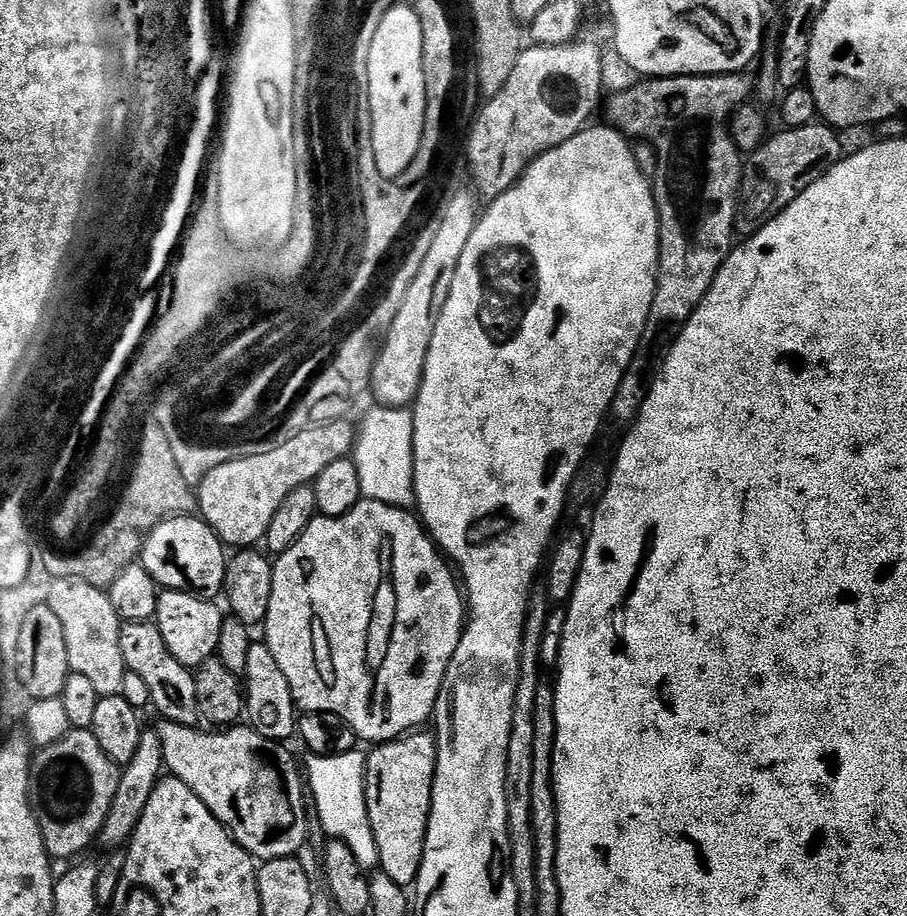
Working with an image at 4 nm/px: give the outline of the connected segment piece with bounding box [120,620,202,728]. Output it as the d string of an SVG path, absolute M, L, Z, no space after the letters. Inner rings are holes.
M146 620L121 623L120 645L125 669L138 674L146 682L151 707L156 707L163 719L191 728L197 727L202 717L198 710L195 675L182 662L178 662L174 654L170 654L166 638L162 638L162 630L158 630L156 623Z

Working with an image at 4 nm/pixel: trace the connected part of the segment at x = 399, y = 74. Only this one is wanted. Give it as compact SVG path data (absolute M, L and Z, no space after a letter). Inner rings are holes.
M411 3L396 4L388 13L380 16L380 25L374 34L374 42L370 42L370 62L366 77L368 92L366 98L370 102L370 118L374 122L372 141L374 142L374 162L378 166L378 174L388 180L398 178L410 162L418 154L418 146L424 137L424 119L428 109L428 87L424 73L424 31L418 14Z

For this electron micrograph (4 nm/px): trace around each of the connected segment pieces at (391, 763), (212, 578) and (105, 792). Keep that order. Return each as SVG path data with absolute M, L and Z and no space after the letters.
M413 730L397 740L375 745L364 761L366 810L378 846L378 868L405 890L411 889L418 878L432 809L436 737L424 731L428 730Z
M185 514L183 516L170 516L164 520L158 526L154 526L154 530L144 540L144 548L141 550L138 560L139 563L143 564L144 569L150 574L150 578L154 578L154 582L164 590L169 592L192 592L195 596L202 596L205 598L216 598L223 593L224 590L224 579L226 578L226 570L228 569L229 557L226 553L226 546L219 538L214 534L214 530L210 527L199 515L196 514Z
M78 728L71 732L67 732L66 735L62 737L62 739L60 739L58 742L54 742L54 746L46 746L45 748L41 748L35 753L35 755L33 755L32 767L28 770L28 797L30 798L30 802L32 803L32 809L34 810L34 818L36 819L36 821L38 822L38 826L42 830L42 838L44 839L44 845L46 846L46 850L48 851L49 857L51 857L53 861L59 862L59 860L68 859L68 861L71 861L73 858L76 858L71 858L71 856L76 856L79 854L79 852L86 851L87 848L91 846L91 844L95 845L97 843L100 831L102 830L102 826L106 822L106 818L108 817L108 815L110 814L110 810L114 806L114 794L118 794L118 782L120 781L120 773L121 769L117 766L117 764L115 764L115 762L112 761L110 757L108 757L108 755L106 754L106 750L102 750L102 746L98 746L98 738L94 738L94 734L92 733L92 731L86 728Z

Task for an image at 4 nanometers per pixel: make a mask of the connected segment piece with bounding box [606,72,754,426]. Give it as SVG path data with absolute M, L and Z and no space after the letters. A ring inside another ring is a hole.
M744 72L725 76L665 76L636 83L640 84L607 97L607 123L629 138L640 136L636 138L652 144L658 154L654 191L660 212L660 265L646 330L632 365L614 394L610 416L623 426L631 425L642 410L684 323L694 314L724 260L732 253L736 205L745 166L732 137L732 114L740 105L749 103L748 95L754 92L753 77Z

